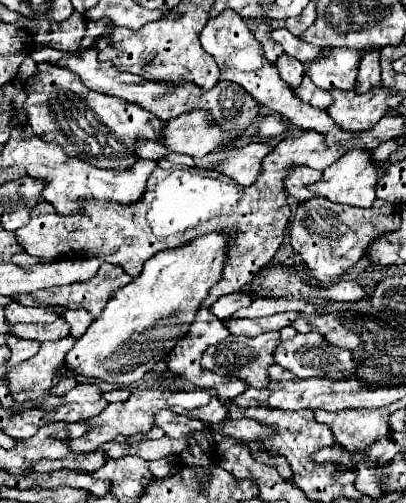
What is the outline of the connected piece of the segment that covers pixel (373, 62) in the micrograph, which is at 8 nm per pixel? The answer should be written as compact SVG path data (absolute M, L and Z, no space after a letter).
M365 51L359 67L359 79L357 79L357 93L371 91L373 87L381 85L381 65L379 65L379 51Z

